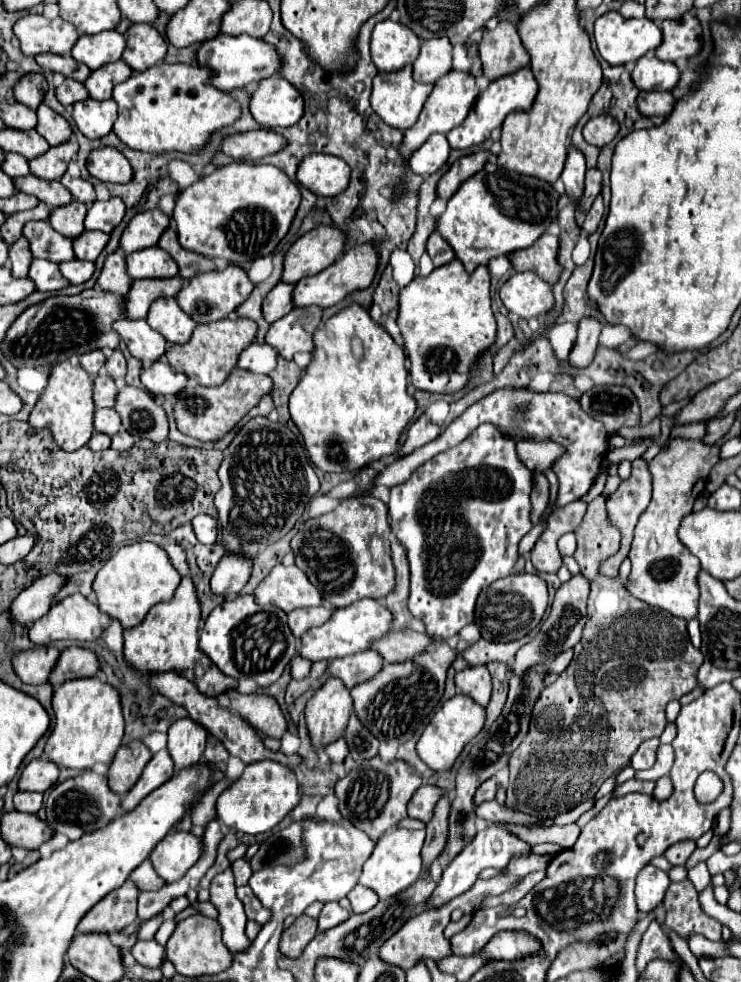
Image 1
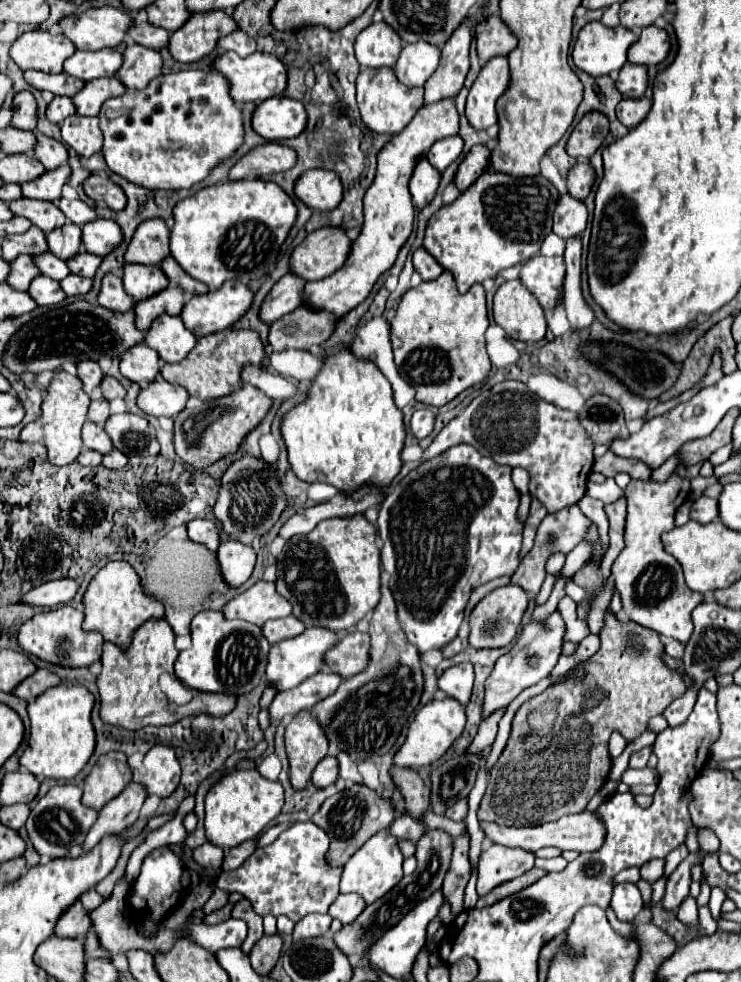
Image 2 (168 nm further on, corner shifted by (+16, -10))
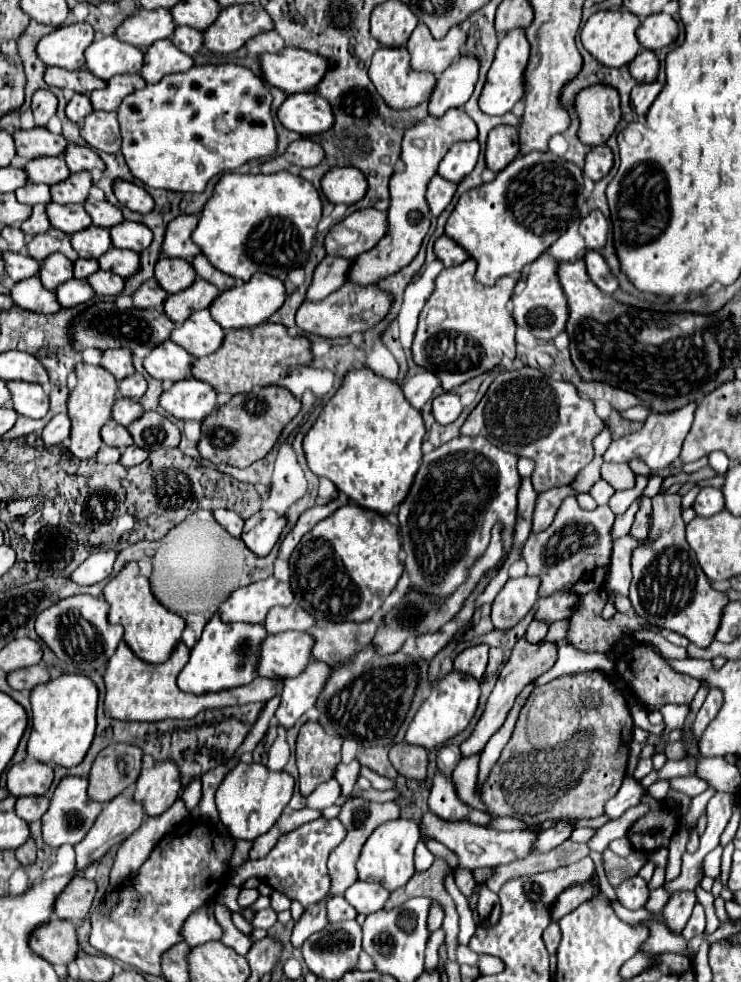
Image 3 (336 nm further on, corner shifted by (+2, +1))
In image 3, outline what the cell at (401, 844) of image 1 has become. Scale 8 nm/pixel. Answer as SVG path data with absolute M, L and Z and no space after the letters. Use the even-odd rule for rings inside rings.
M396 818L396 820L388 820L384 824L380 824L366 840L362 854L356 862L358 878L364 882L378 882L390 892L402 888L414 874L414 848L420 838L422 838L422 834L414 820Z

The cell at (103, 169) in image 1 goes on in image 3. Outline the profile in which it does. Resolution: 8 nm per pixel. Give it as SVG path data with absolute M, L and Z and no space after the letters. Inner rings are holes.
M116 180L114 182L114 194L120 200L120 204L124 204L130 210L136 210L140 214L150 212L152 206L154 206L152 196L144 188L140 188L132 182L126 182L126 180Z

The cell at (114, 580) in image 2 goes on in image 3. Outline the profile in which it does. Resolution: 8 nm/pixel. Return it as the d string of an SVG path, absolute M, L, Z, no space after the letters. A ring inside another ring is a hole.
M126 562L126 566L114 578L110 578L110 582L104 586L104 598L110 604L108 620L124 626L124 640L138 658L160 664L170 656L184 630L184 620L158 604L150 590L148 578L140 572L138 562Z

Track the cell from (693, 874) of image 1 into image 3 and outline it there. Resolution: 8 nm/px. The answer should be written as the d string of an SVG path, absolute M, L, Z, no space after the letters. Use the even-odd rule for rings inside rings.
M698 902L698 904L694 906L694 912L692 912L692 916L690 916L690 920L688 920L686 928L682 930L682 936L684 936L686 940L690 940L692 936L696 936L696 934L702 934L702 932L704 932L704 928L706 928L704 906Z

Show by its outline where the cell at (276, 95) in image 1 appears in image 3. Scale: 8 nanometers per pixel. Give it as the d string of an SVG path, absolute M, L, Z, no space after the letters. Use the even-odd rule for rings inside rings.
M316 92L290 94L278 108L280 122L302 136L314 136L334 124L330 104Z

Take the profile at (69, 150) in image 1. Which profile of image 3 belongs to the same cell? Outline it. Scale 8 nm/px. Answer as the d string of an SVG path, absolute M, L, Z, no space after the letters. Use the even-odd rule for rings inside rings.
M76 172L70 176L70 180L64 180L62 184L52 184L50 194L52 200L58 204L70 204L70 202L82 204L88 198L90 186L92 186L90 172Z

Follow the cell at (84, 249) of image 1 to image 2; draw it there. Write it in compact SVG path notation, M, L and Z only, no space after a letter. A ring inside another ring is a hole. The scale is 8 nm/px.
M84 251L84 255L78 255L76 259L72 259L72 263L68 263L68 267L70 267L70 271L72 271L74 275L94 277L96 271L98 271L98 267L100 267L100 263L102 263L100 257L88 255L88 253Z

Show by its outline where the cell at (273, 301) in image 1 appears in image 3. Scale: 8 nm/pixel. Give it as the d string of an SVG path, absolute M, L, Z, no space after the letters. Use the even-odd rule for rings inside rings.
M326 256L314 270L312 284L306 290L306 300L322 300L330 292L338 290L346 282L348 266L350 266L350 260L346 258Z

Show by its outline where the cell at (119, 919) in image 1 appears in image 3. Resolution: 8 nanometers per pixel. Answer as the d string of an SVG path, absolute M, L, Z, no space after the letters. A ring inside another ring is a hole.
M80 874L58 896L58 900L54 904L54 914L58 918L78 922L88 916L90 906L94 902L94 896L96 896L96 882L88 880Z

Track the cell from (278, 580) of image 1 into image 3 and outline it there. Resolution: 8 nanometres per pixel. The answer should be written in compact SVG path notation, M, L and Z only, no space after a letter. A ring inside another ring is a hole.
M270 576L234 590L218 612L226 622L264 622L272 606L290 606L292 600L290 584Z

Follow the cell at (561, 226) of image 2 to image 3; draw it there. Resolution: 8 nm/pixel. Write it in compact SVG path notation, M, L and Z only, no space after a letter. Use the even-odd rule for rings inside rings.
M590 210L578 226L580 234L586 240L586 248L600 250L606 242L606 232L608 232L608 222L600 210Z

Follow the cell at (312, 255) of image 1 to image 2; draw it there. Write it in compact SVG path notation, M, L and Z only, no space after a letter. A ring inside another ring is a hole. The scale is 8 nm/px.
M342 227L312 231L290 257L290 271L306 281L318 281L338 271L352 251L352 241Z

